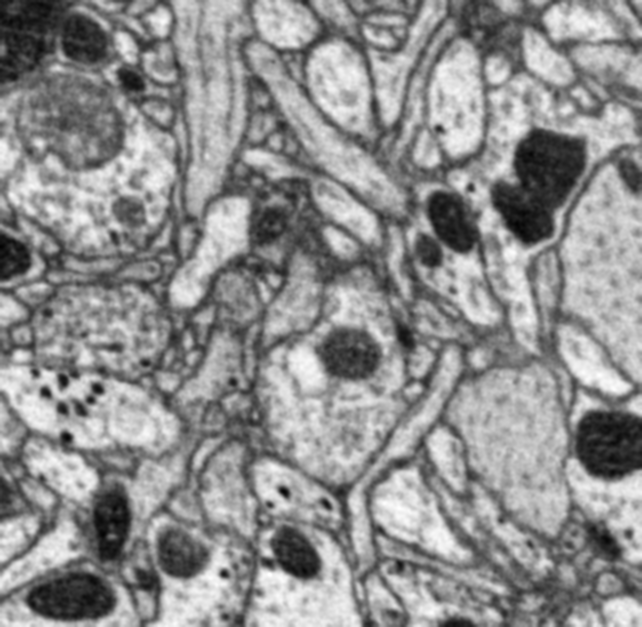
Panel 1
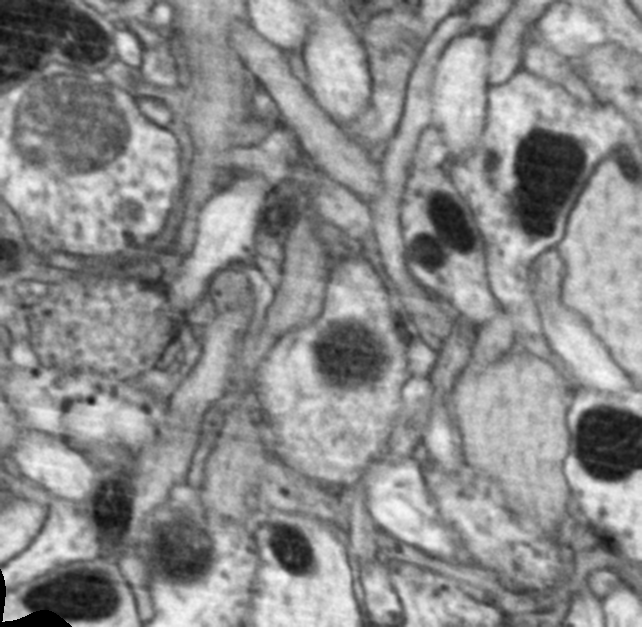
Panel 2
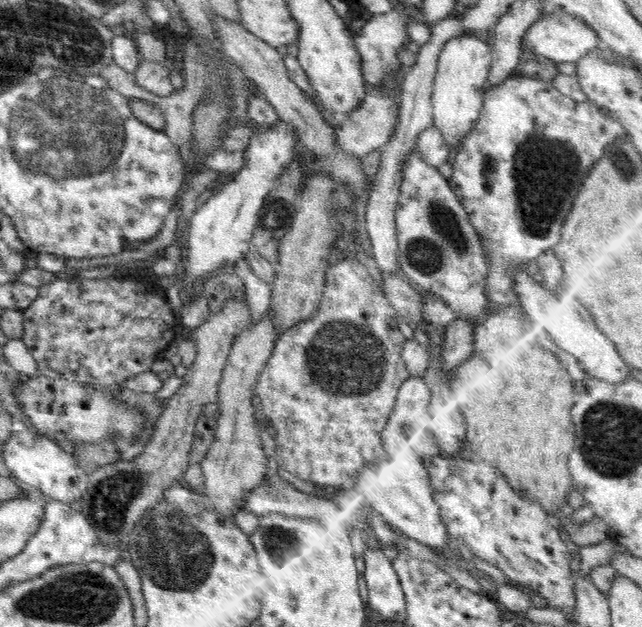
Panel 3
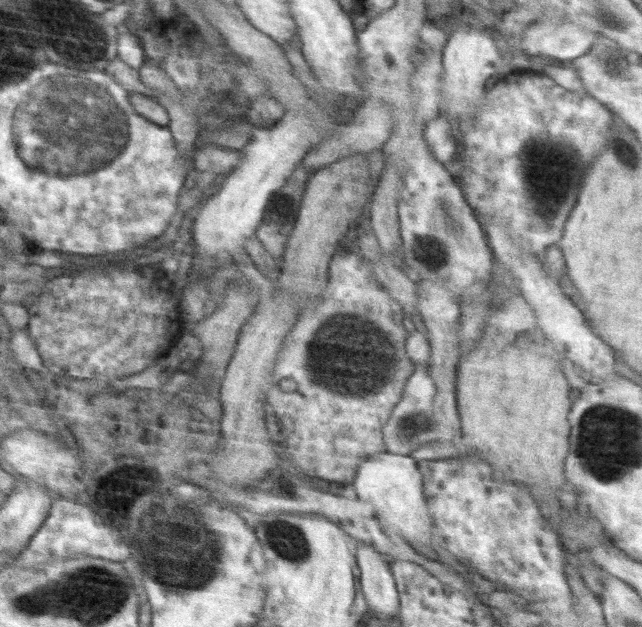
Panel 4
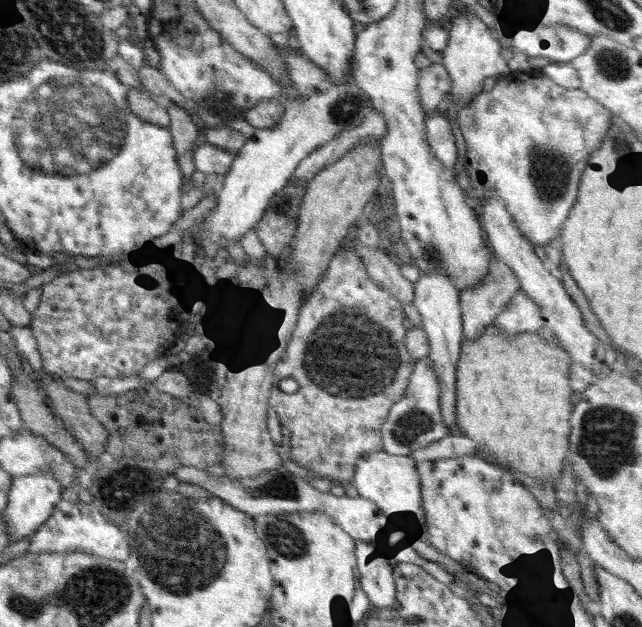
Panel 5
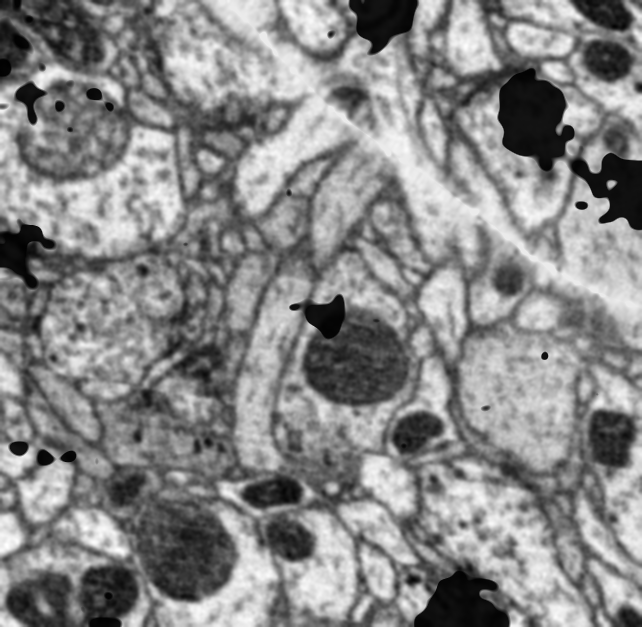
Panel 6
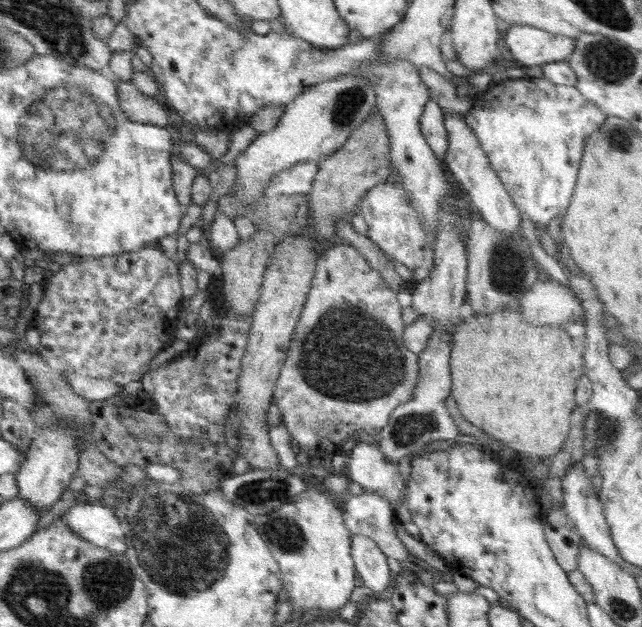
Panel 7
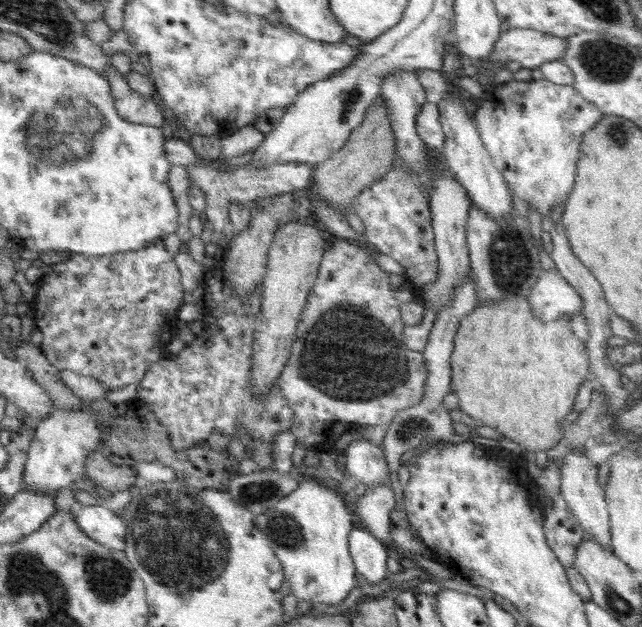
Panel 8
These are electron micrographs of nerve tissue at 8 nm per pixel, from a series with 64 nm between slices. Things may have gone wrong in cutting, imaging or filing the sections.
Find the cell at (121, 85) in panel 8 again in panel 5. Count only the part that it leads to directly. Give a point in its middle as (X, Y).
(148, 107)

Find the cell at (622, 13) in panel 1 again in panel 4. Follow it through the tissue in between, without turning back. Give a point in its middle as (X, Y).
(561, 38)

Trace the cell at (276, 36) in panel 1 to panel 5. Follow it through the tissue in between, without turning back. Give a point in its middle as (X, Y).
(262, 5)

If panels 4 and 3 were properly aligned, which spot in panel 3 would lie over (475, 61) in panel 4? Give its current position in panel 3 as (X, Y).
(471, 65)

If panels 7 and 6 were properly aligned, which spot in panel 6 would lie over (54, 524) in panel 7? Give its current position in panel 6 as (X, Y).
(59, 527)

